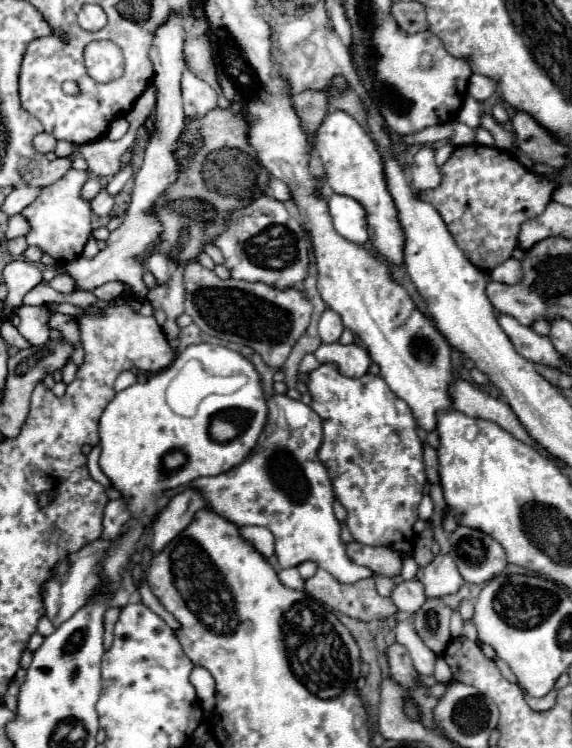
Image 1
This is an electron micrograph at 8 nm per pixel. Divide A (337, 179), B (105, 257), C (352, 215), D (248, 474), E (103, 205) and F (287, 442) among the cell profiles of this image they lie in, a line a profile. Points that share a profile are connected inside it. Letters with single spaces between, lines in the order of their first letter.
A
B
C
D F
E

